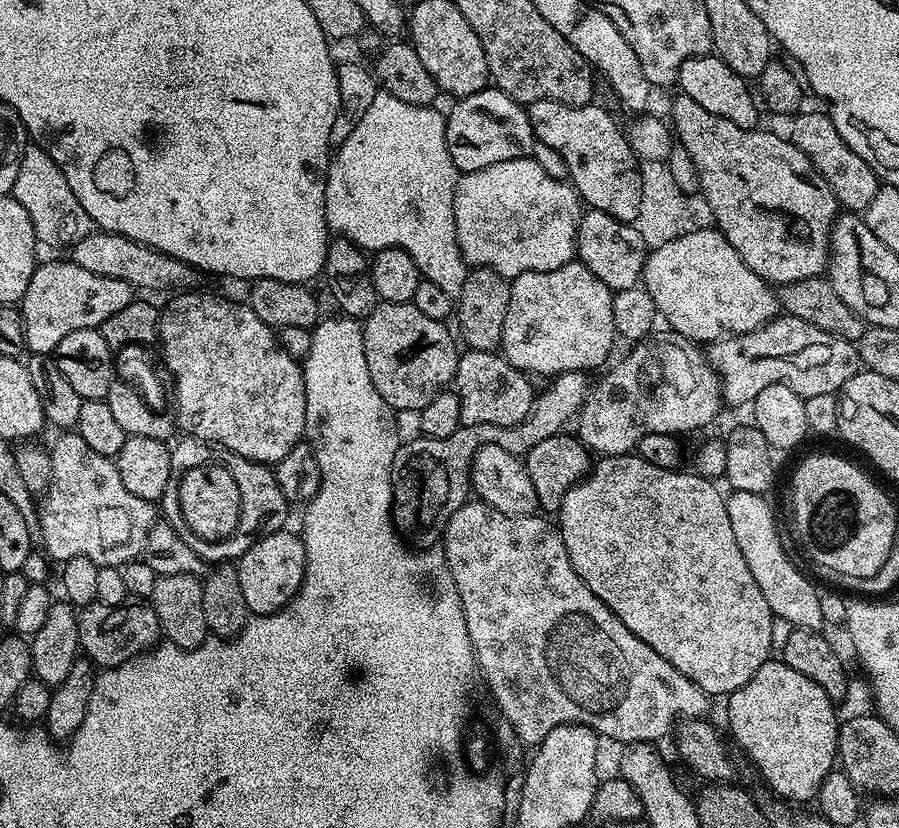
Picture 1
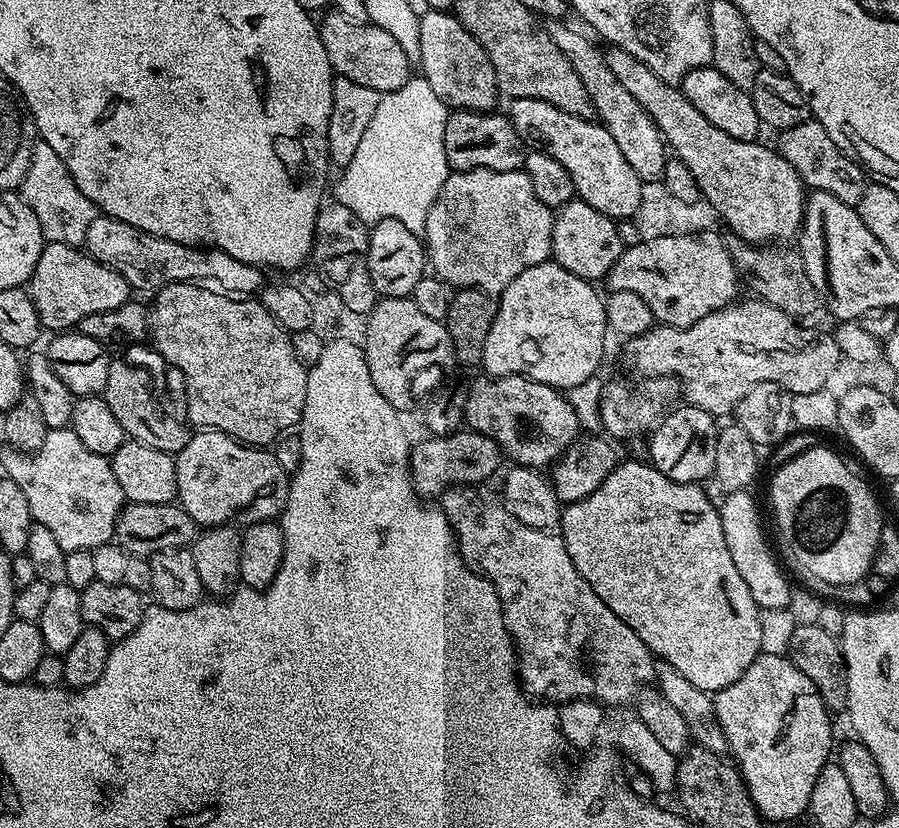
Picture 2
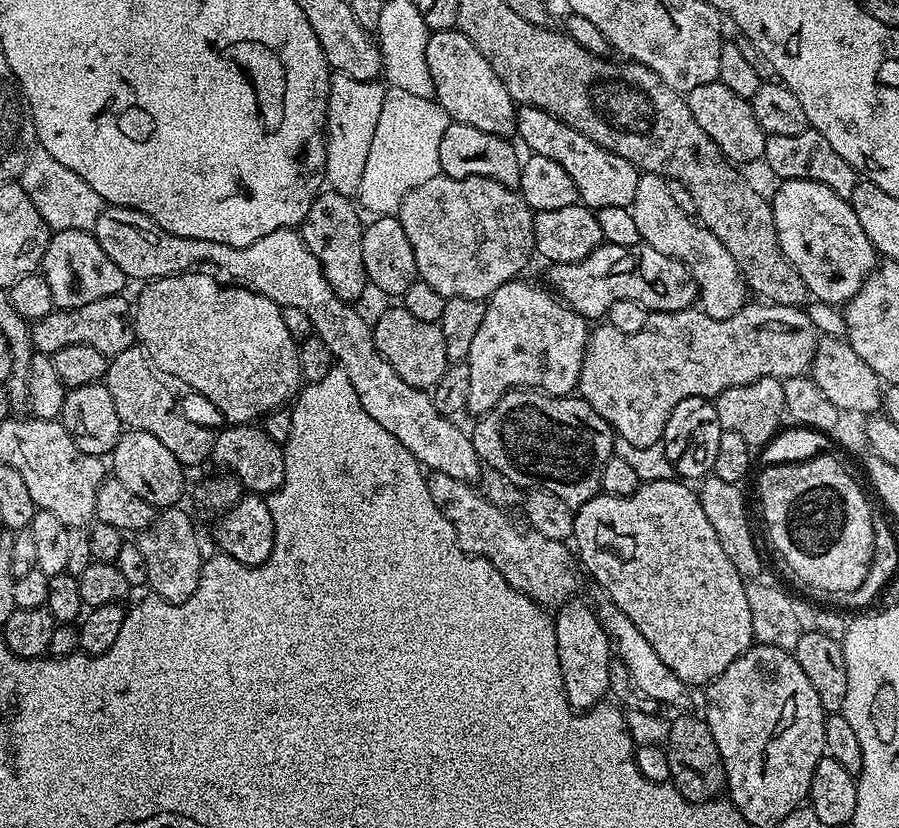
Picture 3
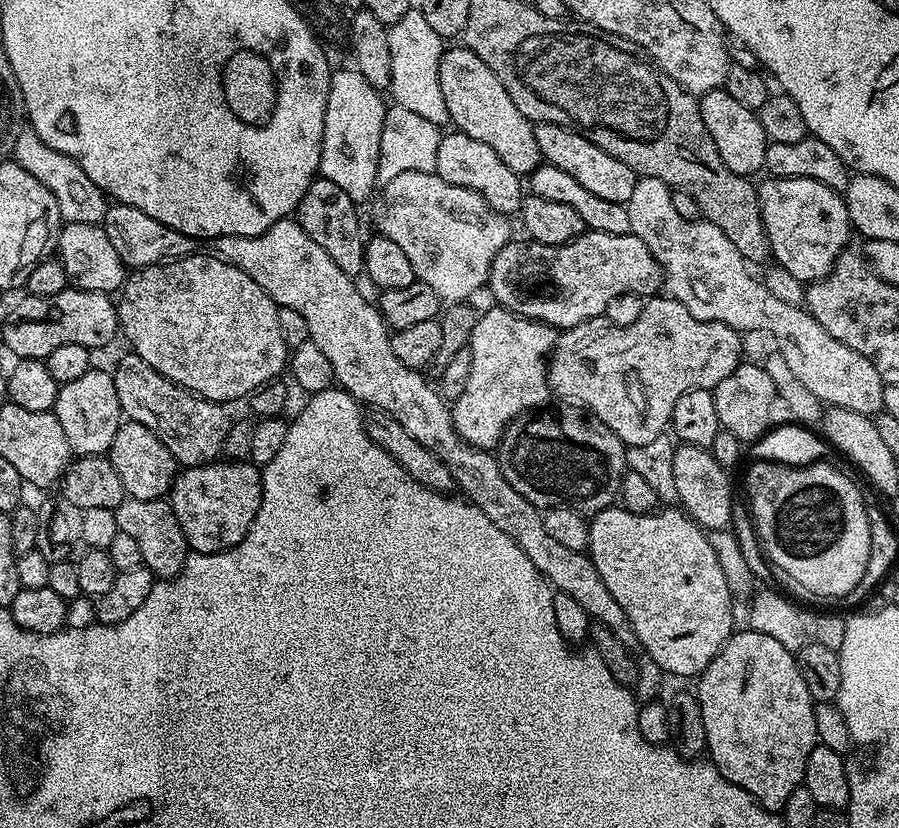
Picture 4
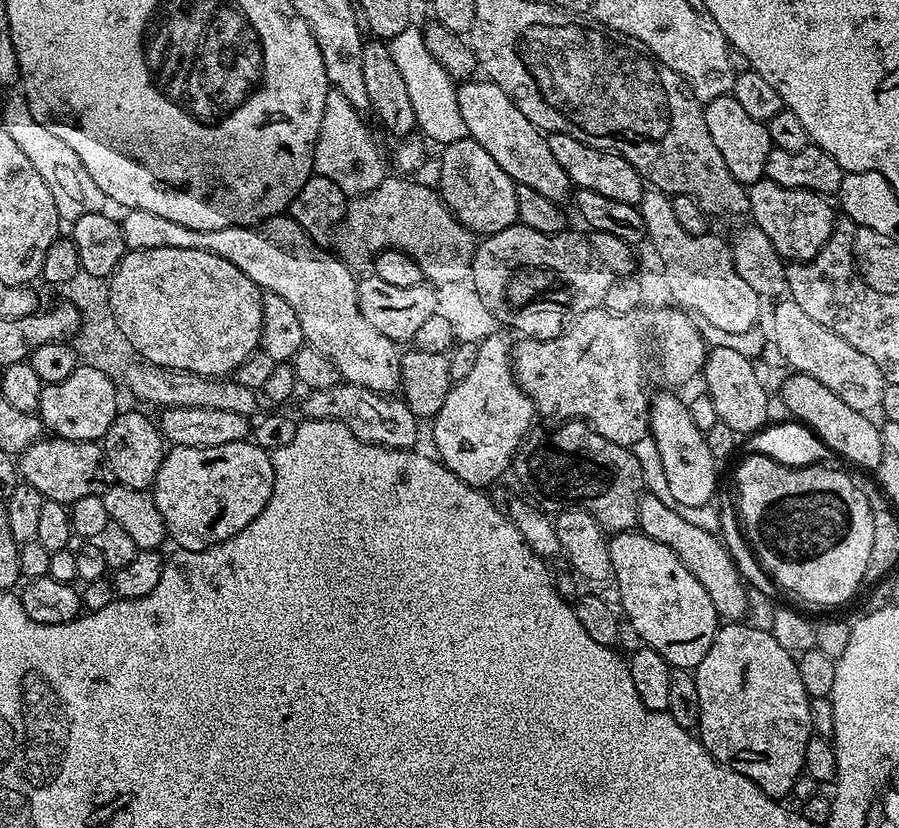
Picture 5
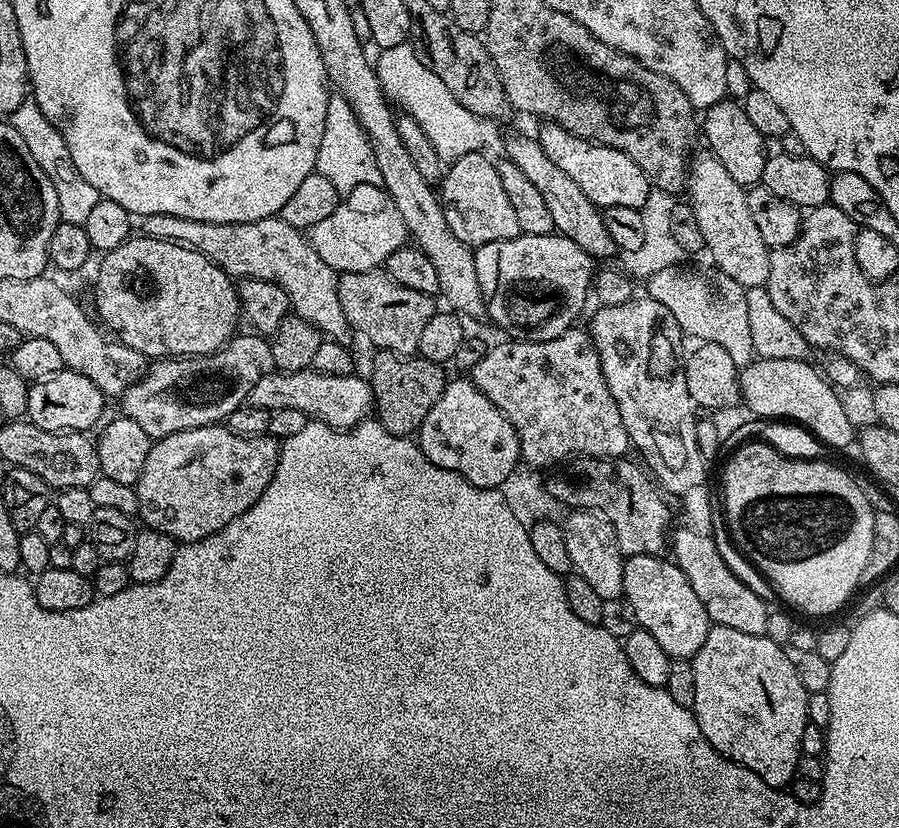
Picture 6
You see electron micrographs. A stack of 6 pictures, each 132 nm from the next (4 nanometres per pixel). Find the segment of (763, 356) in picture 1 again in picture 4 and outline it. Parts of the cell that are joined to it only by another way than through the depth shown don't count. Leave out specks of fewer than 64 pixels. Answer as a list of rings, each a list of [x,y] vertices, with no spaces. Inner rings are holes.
[[[667,294],[645,299],[642,318],[634,326],[614,326],[614,322],[595,316],[573,328],[559,333],[556,347],[547,361],[548,387],[553,397],[587,408],[593,412],[627,447],[645,446],[669,431],[675,402],[687,391],[699,388],[714,389],[726,374],[742,363],[740,356],[741,333],[722,322],[696,320],[682,302]]]

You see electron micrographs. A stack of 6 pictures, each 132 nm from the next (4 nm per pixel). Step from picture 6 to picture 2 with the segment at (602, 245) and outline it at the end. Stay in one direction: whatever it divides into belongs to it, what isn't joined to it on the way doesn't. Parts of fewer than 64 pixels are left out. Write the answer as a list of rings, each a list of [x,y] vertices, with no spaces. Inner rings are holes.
[[[425,11],[420,18],[418,30],[418,61],[422,77],[449,109],[469,112],[487,112],[495,109],[496,96],[501,95],[496,85],[494,66],[488,52],[482,50],[480,43],[462,26],[462,22],[451,11]]]

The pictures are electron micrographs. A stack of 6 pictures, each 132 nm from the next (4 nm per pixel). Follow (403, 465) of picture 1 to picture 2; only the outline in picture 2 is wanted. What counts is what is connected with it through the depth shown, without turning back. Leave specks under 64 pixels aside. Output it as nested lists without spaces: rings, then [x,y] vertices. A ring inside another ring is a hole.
[[[461,430],[448,436],[429,435],[427,439],[420,440],[417,444],[415,441],[408,458],[408,466],[412,469],[412,485],[416,495],[421,498],[439,498],[447,488],[483,485],[483,480],[488,480],[496,471],[501,471],[500,448],[494,438],[486,434],[475,430]]]

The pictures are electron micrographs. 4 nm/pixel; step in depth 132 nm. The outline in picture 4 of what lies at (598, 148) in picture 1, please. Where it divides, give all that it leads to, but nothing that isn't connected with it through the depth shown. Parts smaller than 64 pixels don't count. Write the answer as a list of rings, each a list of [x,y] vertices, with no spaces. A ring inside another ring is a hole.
[[[537,124],[534,127],[534,138],[538,138],[538,150],[547,163],[553,164],[558,170],[570,174],[585,190],[598,198],[607,198],[609,202],[627,205],[630,194],[634,194],[637,174],[626,166],[626,162],[618,162],[614,154],[606,154],[594,142],[590,142],[582,134],[572,132],[557,124]]]

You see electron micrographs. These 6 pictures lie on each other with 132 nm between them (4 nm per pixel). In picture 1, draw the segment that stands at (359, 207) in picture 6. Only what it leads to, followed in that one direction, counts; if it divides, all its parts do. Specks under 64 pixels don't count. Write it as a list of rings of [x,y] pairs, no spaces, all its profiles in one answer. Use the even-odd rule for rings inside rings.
[[[527,156],[463,173],[453,192],[453,210],[457,246],[464,263],[473,269],[492,268],[511,282],[527,272],[558,270],[558,266],[573,263],[576,256],[576,227],[580,225],[582,201],[571,183],[550,178],[536,160]]]

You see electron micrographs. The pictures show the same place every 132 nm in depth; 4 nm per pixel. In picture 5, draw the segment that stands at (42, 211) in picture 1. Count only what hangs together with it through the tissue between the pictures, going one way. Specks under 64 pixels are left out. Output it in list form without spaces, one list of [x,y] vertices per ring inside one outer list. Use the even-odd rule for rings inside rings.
[[[16,94],[4,104],[4,120],[2,126],[10,138],[14,138],[16,145],[22,149],[22,154],[30,158],[30,163],[34,170],[38,170],[42,182],[50,186],[50,194],[54,197],[54,206],[58,210],[61,221],[71,222],[82,218],[82,214],[94,214],[103,212],[109,207],[110,201],[106,194],[102,194],[102,189],[98,187],[98,182],[90,178],[86,166],[82,166],[82,158],[62,142],[62,138],[57,138],[34,114],[30,114],[30,106],[23,95]]]

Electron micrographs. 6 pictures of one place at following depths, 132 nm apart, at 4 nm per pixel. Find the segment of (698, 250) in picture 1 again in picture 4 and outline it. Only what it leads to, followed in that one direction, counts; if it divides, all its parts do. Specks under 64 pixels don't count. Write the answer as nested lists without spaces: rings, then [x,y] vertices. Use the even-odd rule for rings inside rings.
[[[585,230],[578,238],[574,238],[565,244],[539,244],[536,240],[521,238],[521,240],[513,239],[506,246],[502,246],[502,250],[498,250],[498,254],[494,258],[494,262],[490,266],[490,274],[486,285],[487,291],[492,291],[492,296],[499,307],[510,310],[514,314],[524,316],[528,320],[540,320],[543,324],[550,325],[551,328],[563,330],[565,328],[573,328],[582,322],[594,319],[595,316],[603,316],[606,305],[612,299],[618,298],[618,294],[638,294],[645,298],[651,298],[661,291],[664,283],[664,272],[660,268],[660,263],[654,258],[654,254],[650,254],[650,250],[646,246],[646,242],[642,242],[636,236],[631,234],[602,234],[601,232],[593,232]]]

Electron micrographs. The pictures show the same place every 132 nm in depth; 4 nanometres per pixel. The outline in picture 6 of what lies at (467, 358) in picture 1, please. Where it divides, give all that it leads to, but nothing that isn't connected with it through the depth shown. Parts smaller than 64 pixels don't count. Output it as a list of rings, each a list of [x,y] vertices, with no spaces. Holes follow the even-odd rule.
[[[598,456],[573,458],[557,467],[549,475],[553,476],[547,477],[546,485],[550,494],[569,509],[591,510],[608,520],[610,526],[614,526],[618,546],[625,557],[659,556],[670,544],[672,512],[663,500],[665,497],[657,481],[635,459],[628,459]]]

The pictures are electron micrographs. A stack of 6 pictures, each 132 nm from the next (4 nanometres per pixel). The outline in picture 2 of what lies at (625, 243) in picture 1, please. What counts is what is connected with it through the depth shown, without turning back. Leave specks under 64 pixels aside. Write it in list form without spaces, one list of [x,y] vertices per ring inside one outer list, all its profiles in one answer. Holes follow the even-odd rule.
[[[574,198],[570,203],[563,204],[552,217],[551,259],[558,266],[570,270],[570,274],[578,274],[578,278],[603,281],[614,262],[618,262],[625,247],[617,221],[594,210],[594,206],[590,206],[585,200]]]

